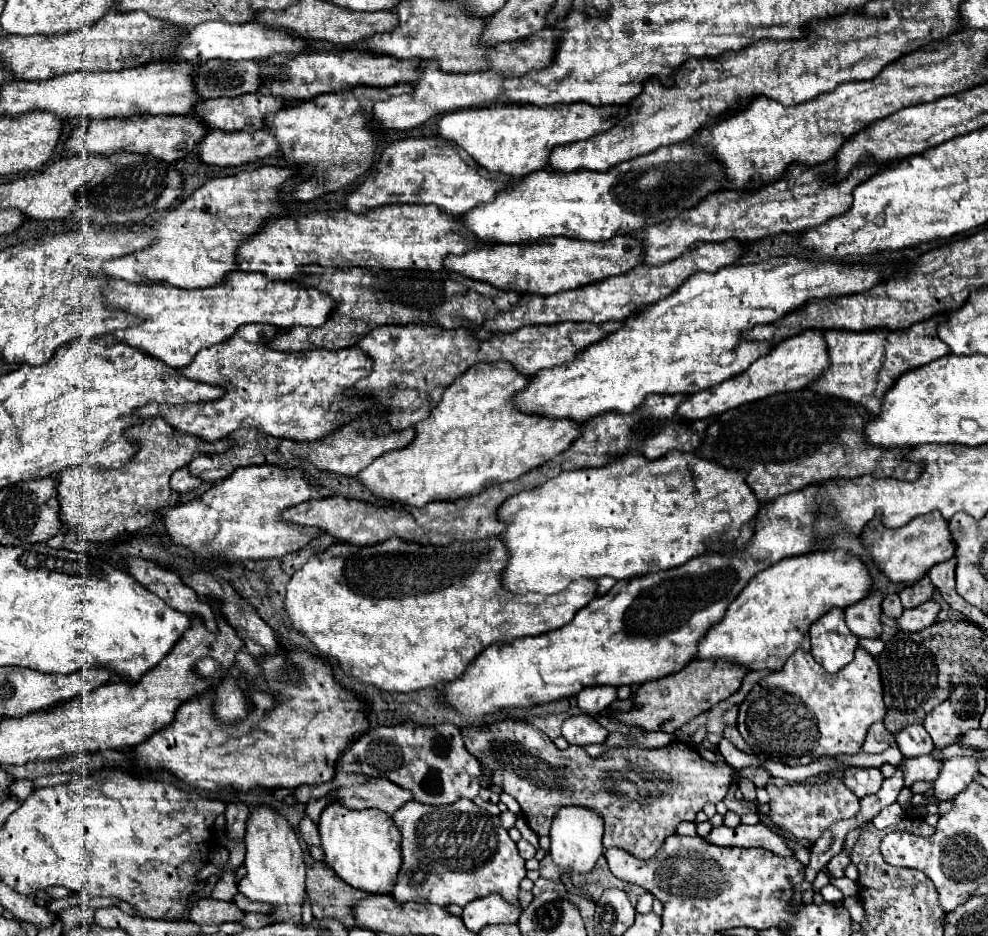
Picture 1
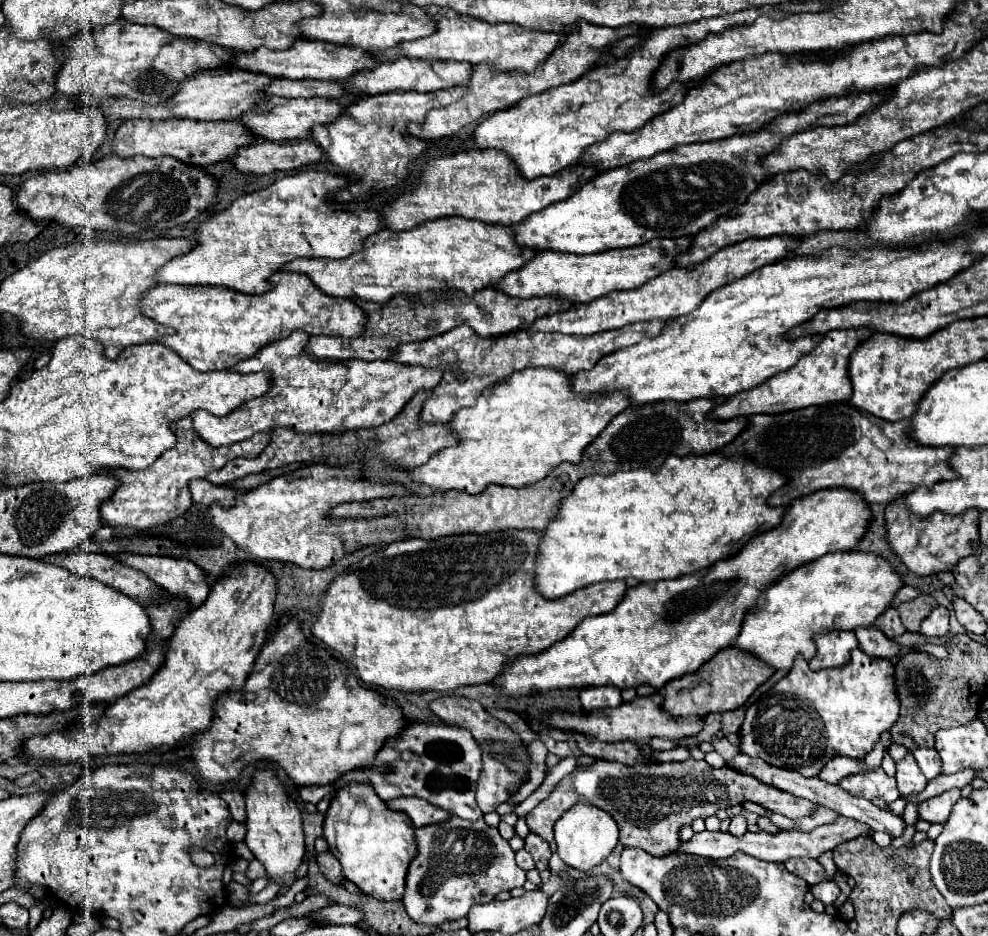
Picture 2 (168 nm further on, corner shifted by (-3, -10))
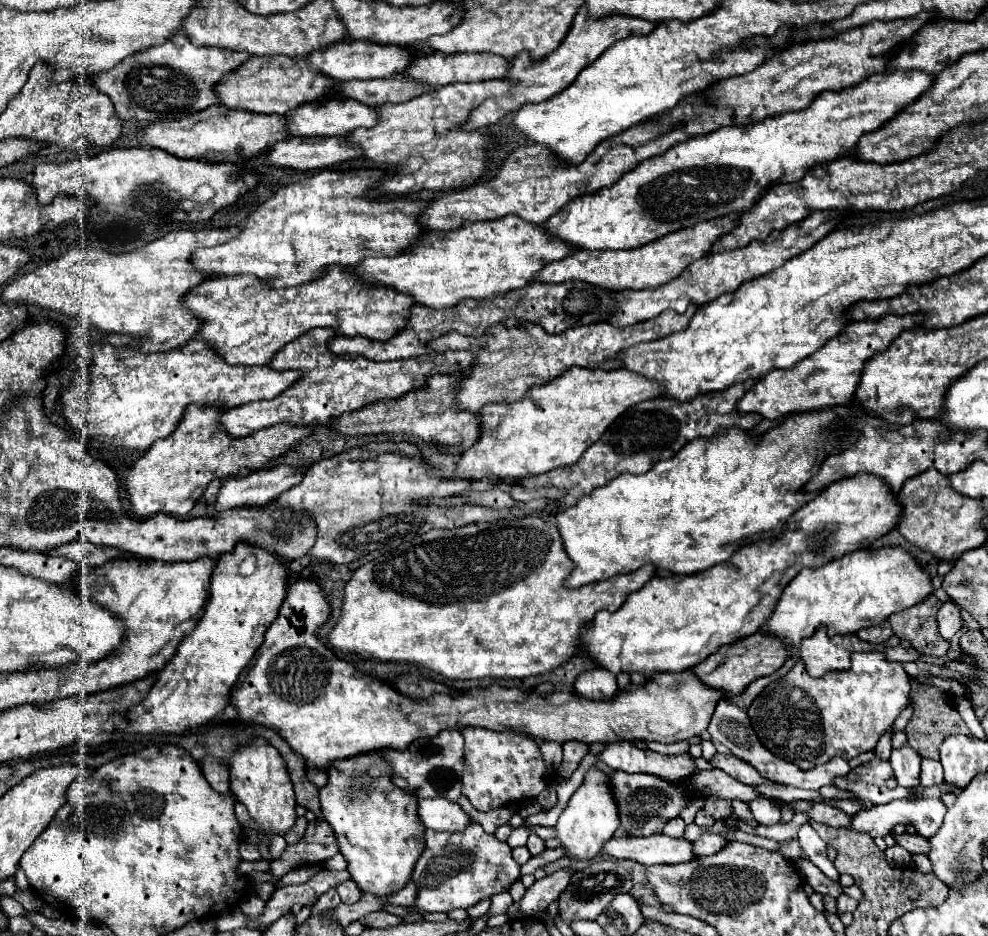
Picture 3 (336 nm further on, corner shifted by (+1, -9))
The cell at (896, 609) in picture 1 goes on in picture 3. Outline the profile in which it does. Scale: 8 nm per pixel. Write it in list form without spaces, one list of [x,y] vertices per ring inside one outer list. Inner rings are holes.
[[[882,622],[878,626],[870,626],[870,628],[864,628],[856,634],[860,640],[864,642],[886,642],[890,636],[892,636],[892,628],[888,626],[888,622]]]

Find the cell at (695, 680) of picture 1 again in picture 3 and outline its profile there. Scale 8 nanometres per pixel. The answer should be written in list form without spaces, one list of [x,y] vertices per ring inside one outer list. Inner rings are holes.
[[[758,630],[756,634],[752,634],[748,638],[742,638],[734,644],[720,648],[716,654],[708,656],[702,664],[694,666],[694,672],[704,684],[724,690],[726,696],[736,696],[736,694],[744,692],[744,688],[752,680],[774,674],[786,662],[786,658],[790,658],[790,652],[784,648],[784,644],[776,636],[772,636],[764,630]]]

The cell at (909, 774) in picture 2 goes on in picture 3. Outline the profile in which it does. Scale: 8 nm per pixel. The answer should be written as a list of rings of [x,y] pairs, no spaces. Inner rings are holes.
[[[904,744],[900,748],[894,748],[892,750],[892,756],[890,756],[890,764],[894,768],[894,776],[896,776],[896,782],[898,786],[904,786],[904,788],[916,788],[920,786],[920,754],[910,746],[910,744]]]

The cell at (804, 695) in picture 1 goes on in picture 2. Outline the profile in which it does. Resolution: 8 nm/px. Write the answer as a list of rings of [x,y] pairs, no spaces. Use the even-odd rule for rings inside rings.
[[[852,651],[852,661],[836,669],[812,671],[804,659],[796,659],[788,675],[778,681],[758,703],[746,709],[746,719],[740,727],[740,751],[748,757],[762,759],[770,765],[796,769],[804,777],[814,777],[832,755],[846,755],[864,759],[872,751],[880,733],[888,731],[898,719],[900,703],[896,703],[896,689],[892,687],[892,663],[888,659],[874,659],[864,651]]]

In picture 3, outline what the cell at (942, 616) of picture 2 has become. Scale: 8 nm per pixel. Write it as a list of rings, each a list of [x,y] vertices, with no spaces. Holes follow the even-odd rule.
[[[952,600],[942,604],[940,614],[938,614],[938,628],[940,628],[940,636],[946,640],[950,640],[956,632],[960,632],[962,616],[960,616],[958,606]]]

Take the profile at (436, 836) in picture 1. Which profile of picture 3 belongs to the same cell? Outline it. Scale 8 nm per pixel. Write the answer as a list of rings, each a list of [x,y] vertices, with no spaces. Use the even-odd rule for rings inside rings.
[[[472,822],[462,830],[460,844],[452,844],[454,834],[426,830],[426,850],[416,862],[412,880],[418,884],[416,908],[426,912],[450,912],[454,908],[470,908],[484,898],[506,892],[520,876],[520,866],[512,860],[512,850],[506,842],[486,834],[484,828]]]

